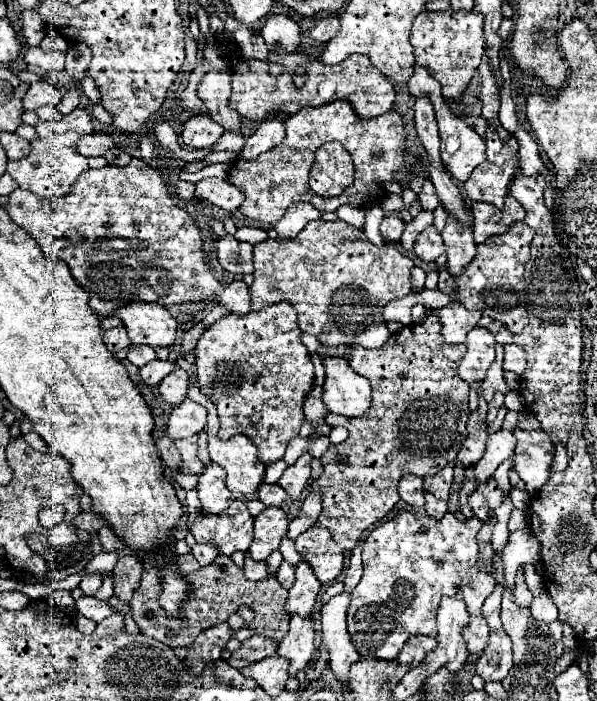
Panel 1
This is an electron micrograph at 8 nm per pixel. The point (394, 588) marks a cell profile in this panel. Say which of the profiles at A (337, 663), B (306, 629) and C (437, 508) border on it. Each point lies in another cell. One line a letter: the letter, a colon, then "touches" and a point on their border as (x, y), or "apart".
A: touches (347, 629)
B: apart
C: touches (433, 517)

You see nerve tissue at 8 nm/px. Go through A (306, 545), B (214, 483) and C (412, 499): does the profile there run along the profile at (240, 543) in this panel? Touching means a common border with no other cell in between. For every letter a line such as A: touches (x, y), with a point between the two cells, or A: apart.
A: apart
B: touches (218, 512)
C: apart

